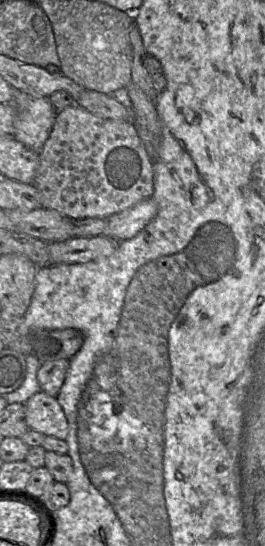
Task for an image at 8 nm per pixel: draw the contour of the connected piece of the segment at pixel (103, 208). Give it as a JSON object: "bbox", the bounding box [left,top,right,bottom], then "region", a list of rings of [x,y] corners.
{"bbox":[32,103,153,220],"region":[[[73,103],[57,112],[53,128],[39,153],[38,170],[32,184],[46,209],[55,210],[72,220],[107,219],[153,196],[153,165],[132,120],[100,118]]]}

